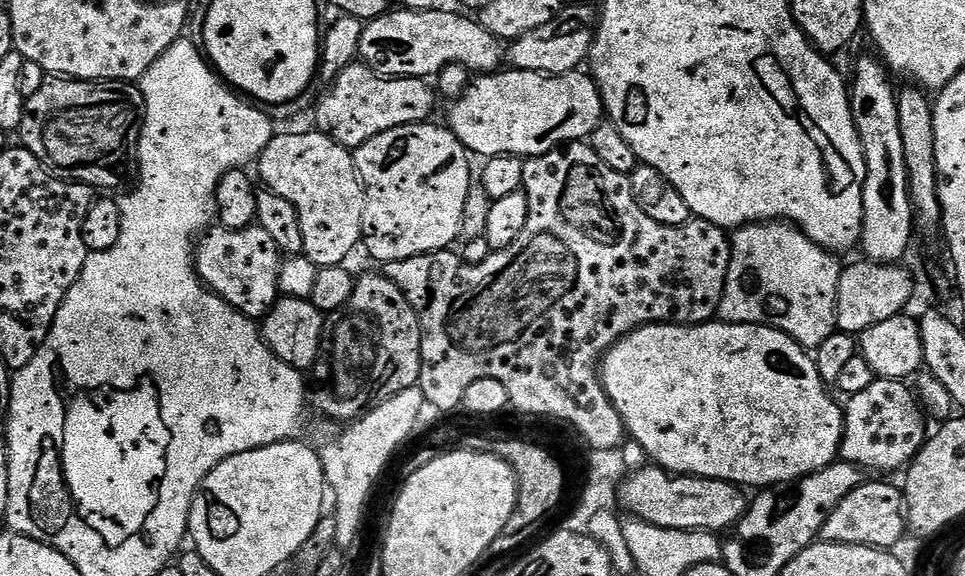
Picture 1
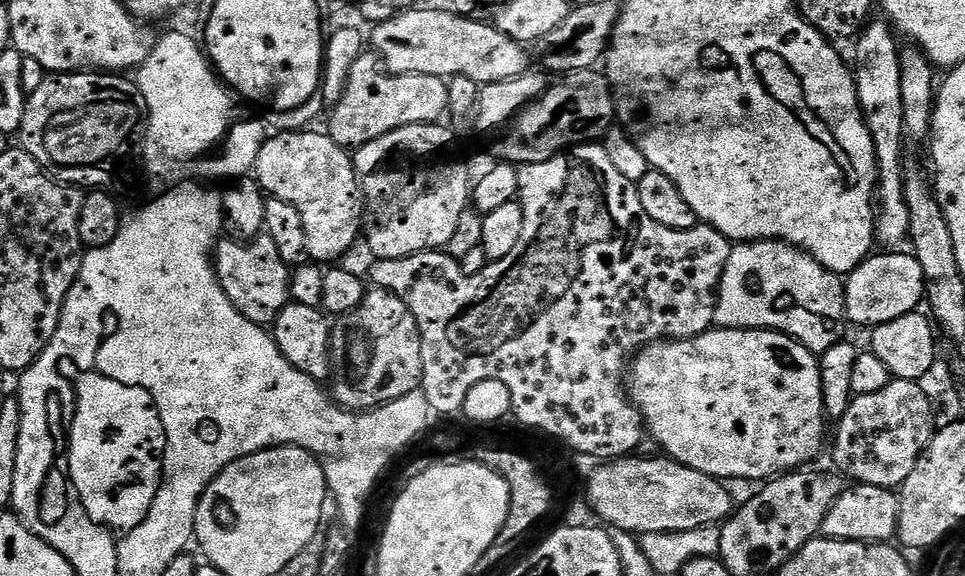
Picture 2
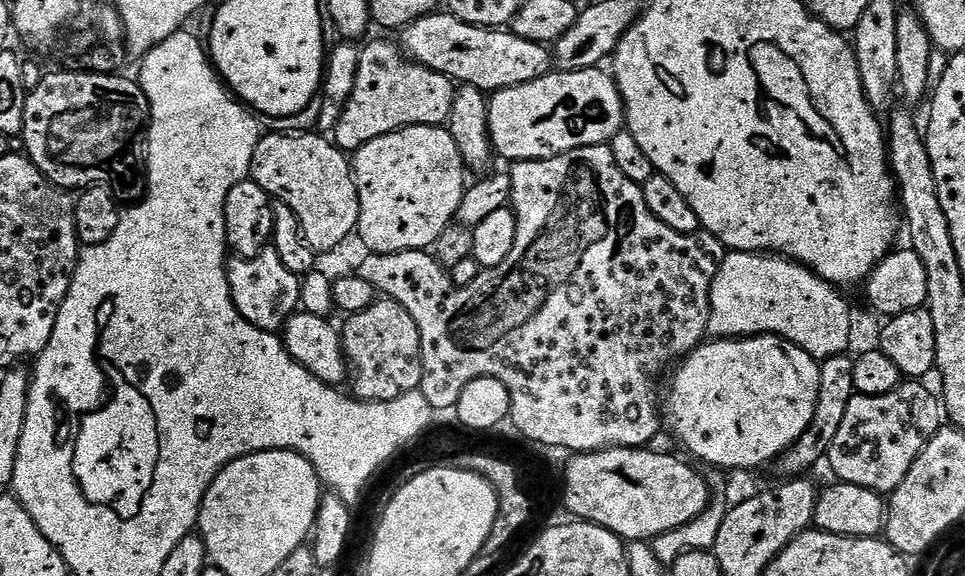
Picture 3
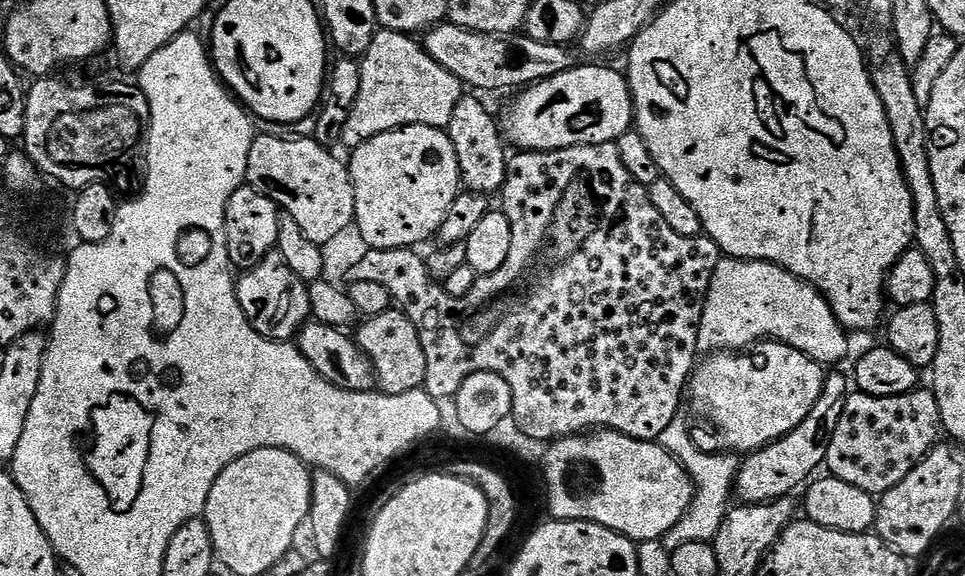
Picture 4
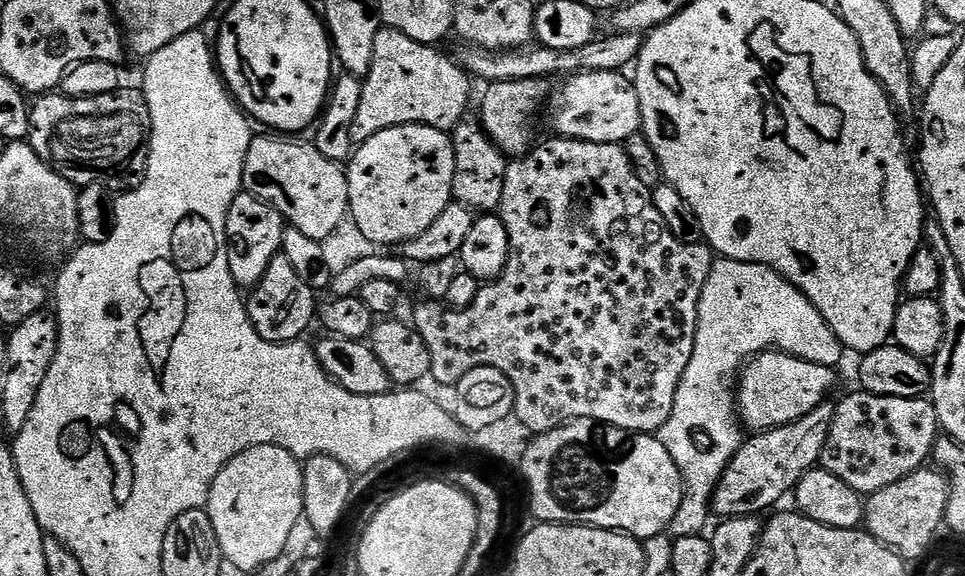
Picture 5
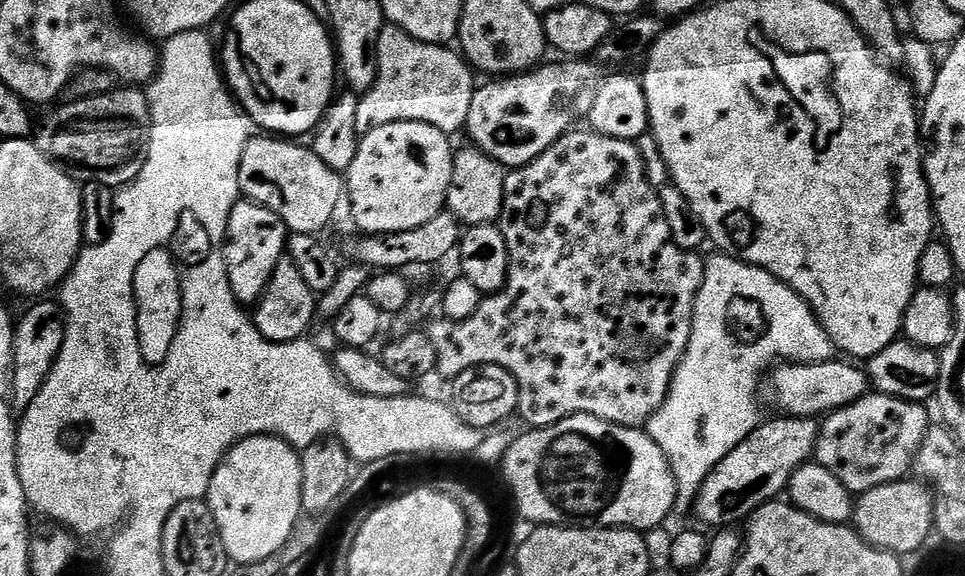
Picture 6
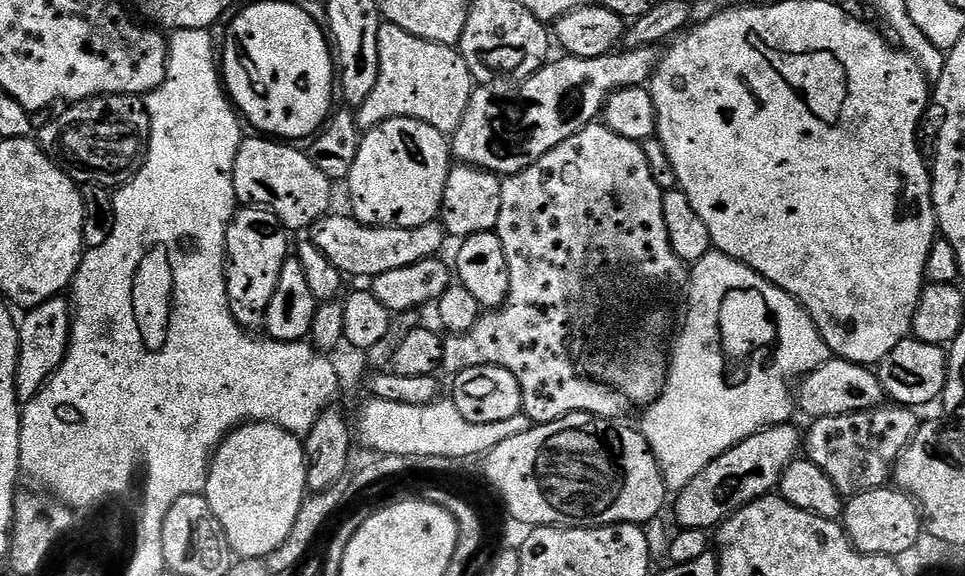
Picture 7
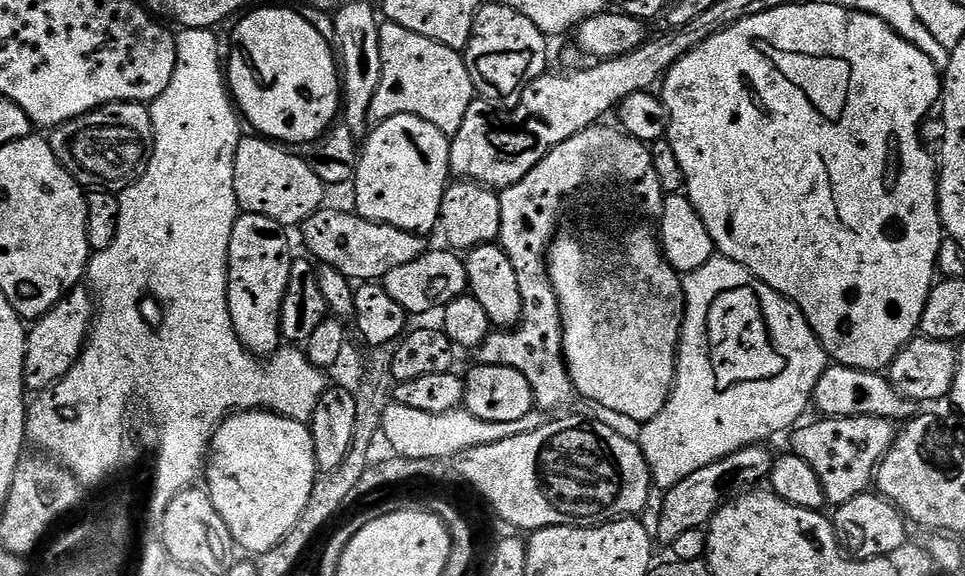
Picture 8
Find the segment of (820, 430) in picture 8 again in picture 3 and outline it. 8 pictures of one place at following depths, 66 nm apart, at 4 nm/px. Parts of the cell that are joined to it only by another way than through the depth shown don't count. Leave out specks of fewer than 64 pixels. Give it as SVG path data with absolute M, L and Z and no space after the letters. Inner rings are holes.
M904 382L890 394L853 395L842 417L842 426L830 442L826 464L832 467L842 484L866 486L881 494L890 494L902 486L902 478L910 474L910 466L942 427L942 404L924 382Z

